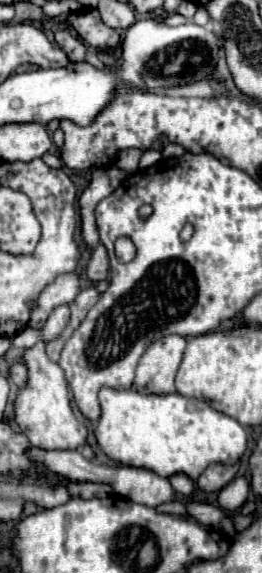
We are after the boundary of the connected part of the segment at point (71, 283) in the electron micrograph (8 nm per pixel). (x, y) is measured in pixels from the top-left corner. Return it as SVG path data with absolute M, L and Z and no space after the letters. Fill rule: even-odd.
M66 273L56 277L54 283L50 283L38 297L38 307L32 309L32 317L30 317L30 327L42 327L46 323L46 315L52 313L54 307L60 305L70 305L74 301L74 297L80 291L80 281L76 273Z

